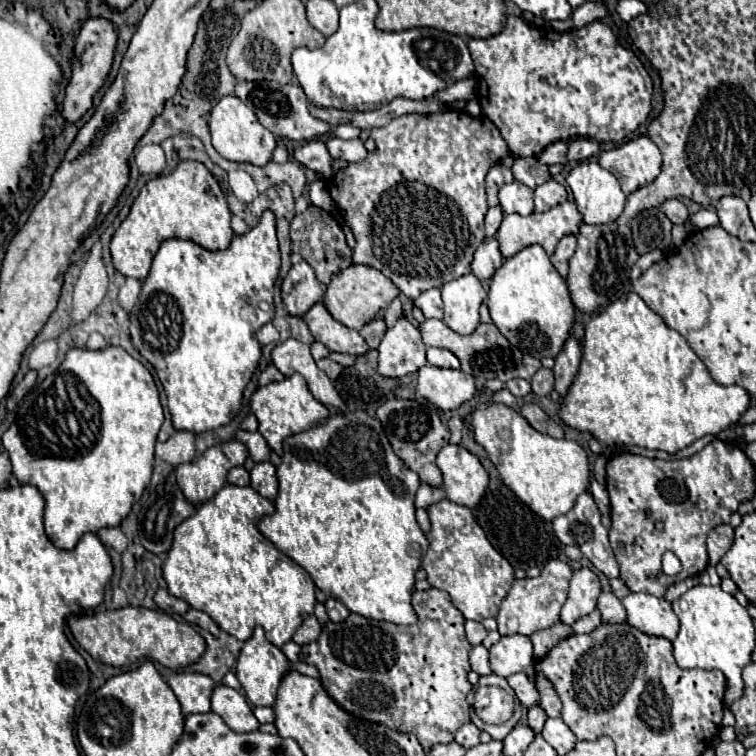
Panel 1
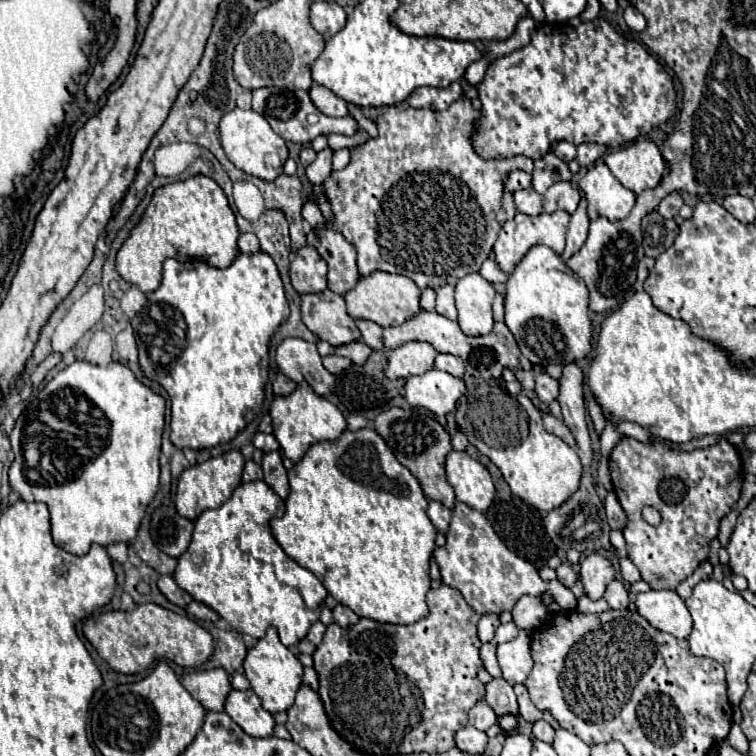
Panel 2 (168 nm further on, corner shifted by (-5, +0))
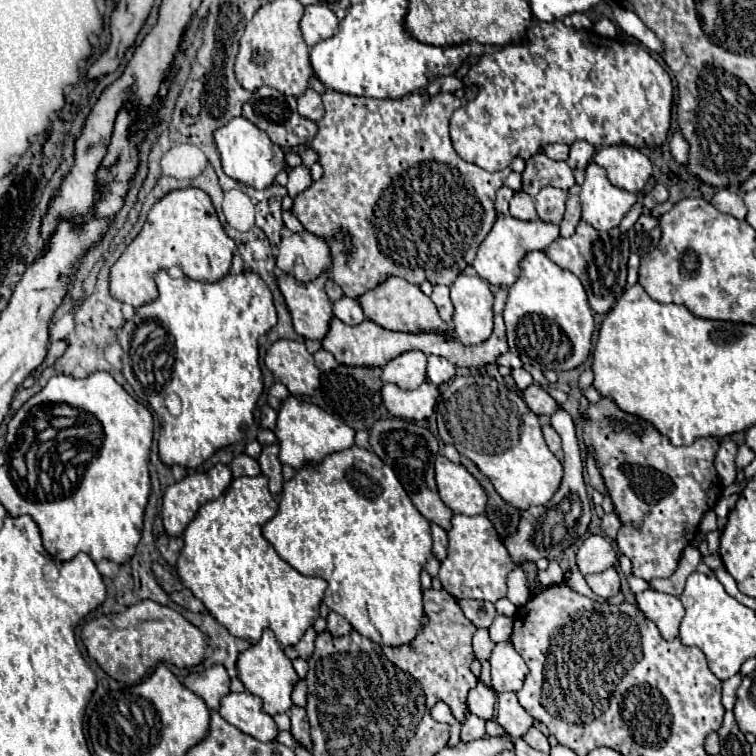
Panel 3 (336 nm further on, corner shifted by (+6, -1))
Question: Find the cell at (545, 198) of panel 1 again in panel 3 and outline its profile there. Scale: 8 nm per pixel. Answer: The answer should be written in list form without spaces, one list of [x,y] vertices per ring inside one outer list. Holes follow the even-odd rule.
[[[544,187],[536,197],[536,211],[538,217],[546,223],[560,223],[564,217],[564,203],[566,203],[566,193],[556,189],[556,187]]]

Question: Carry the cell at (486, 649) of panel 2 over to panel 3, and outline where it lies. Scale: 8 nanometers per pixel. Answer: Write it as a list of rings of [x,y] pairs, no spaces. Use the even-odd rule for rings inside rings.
[[[478,629],[474,633],[474,655],[478,661],[486,661],[490,659],[490,653],[492,653],[492,647],[496,643],[490,639],[488,635],[488,629]]]

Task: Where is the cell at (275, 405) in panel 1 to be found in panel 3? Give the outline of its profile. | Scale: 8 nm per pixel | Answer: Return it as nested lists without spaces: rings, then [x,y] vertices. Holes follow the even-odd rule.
[[[288,397],[282,403],[282,409],[278,411],[278,427],[276,427],[276,437],[280,445],[280,461],[284,465],[290,465],[294,469],[302,469],[308,463],[322,463],[324,457],[344,451],[354,445],[356,431],[342,423],[340,419],[328,415],[324,409],[304,403],[296,397]]]

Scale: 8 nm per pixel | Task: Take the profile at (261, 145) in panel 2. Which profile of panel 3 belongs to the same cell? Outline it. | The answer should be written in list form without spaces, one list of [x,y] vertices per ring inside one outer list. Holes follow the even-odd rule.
[[[236,117],[230,123],[226,123],[224,127],[220,127],[214,133],[214,137],[216,137],[218,151],[220,151],[224,173],[248,187],[254,187],[254,189],[270,187],[274,183],[276,175],[280,171],[284,171],[284,167],[286,167],[283,149],[274,145],[262,129],[258,129],[254,123],[250,123],[244,117]]]

